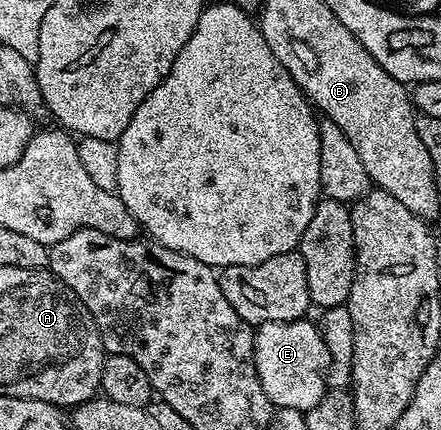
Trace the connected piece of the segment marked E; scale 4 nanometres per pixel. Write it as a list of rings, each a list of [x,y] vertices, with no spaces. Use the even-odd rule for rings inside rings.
[[[309,319],[276,321],[256,326],[253,334],[255,371],[267,399],[277,409],[297,409],[308,413],[327,392],[325,373],[329,370],[327,343],[323,343],[321,330]]]

